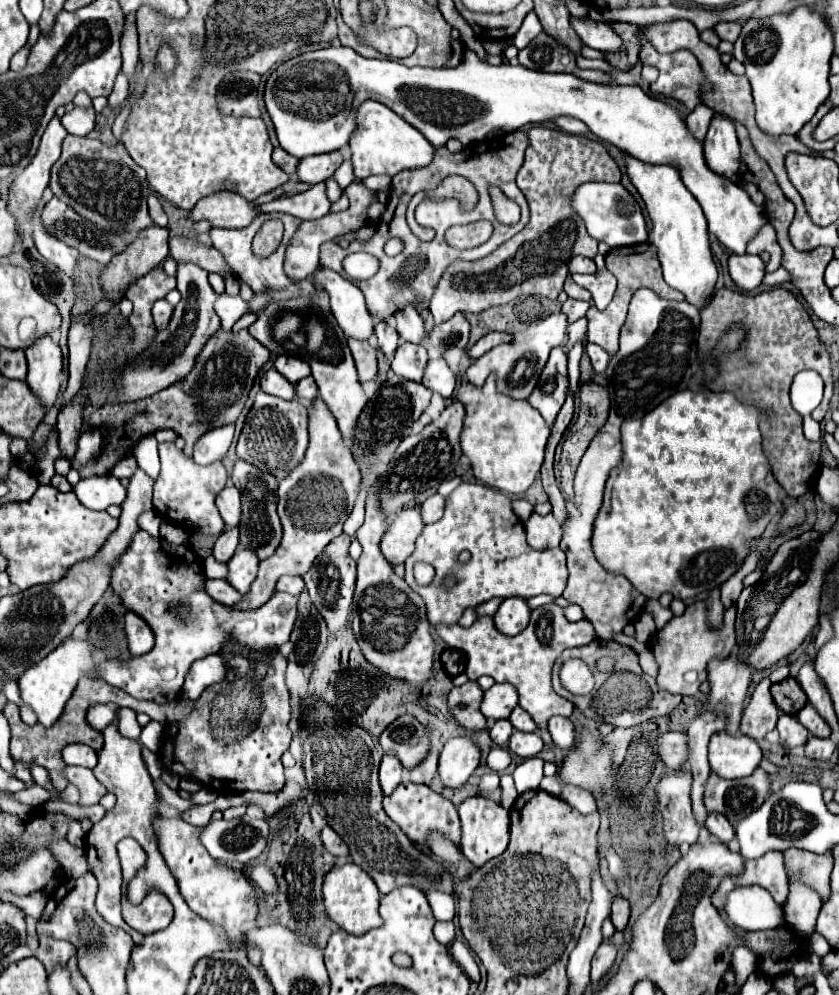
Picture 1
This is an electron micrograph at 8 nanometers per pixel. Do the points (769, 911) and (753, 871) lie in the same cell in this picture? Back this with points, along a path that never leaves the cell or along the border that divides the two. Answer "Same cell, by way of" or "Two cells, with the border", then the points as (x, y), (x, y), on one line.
Two cells, with the border (726, 917), (725, 906), (728, 895), (734, 889), (752, 885), (759, 885), (767, 889), (767, 892), (770, 892), (774, 901), (783, 908)

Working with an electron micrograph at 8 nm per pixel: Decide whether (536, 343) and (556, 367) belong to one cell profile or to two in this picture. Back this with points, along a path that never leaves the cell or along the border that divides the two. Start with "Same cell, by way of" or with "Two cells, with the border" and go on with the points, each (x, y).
Two cells, with the border (528, 400), (534, 387), (538, 384), (538, 379), (548, 362), (552, 349), (561, 347)

